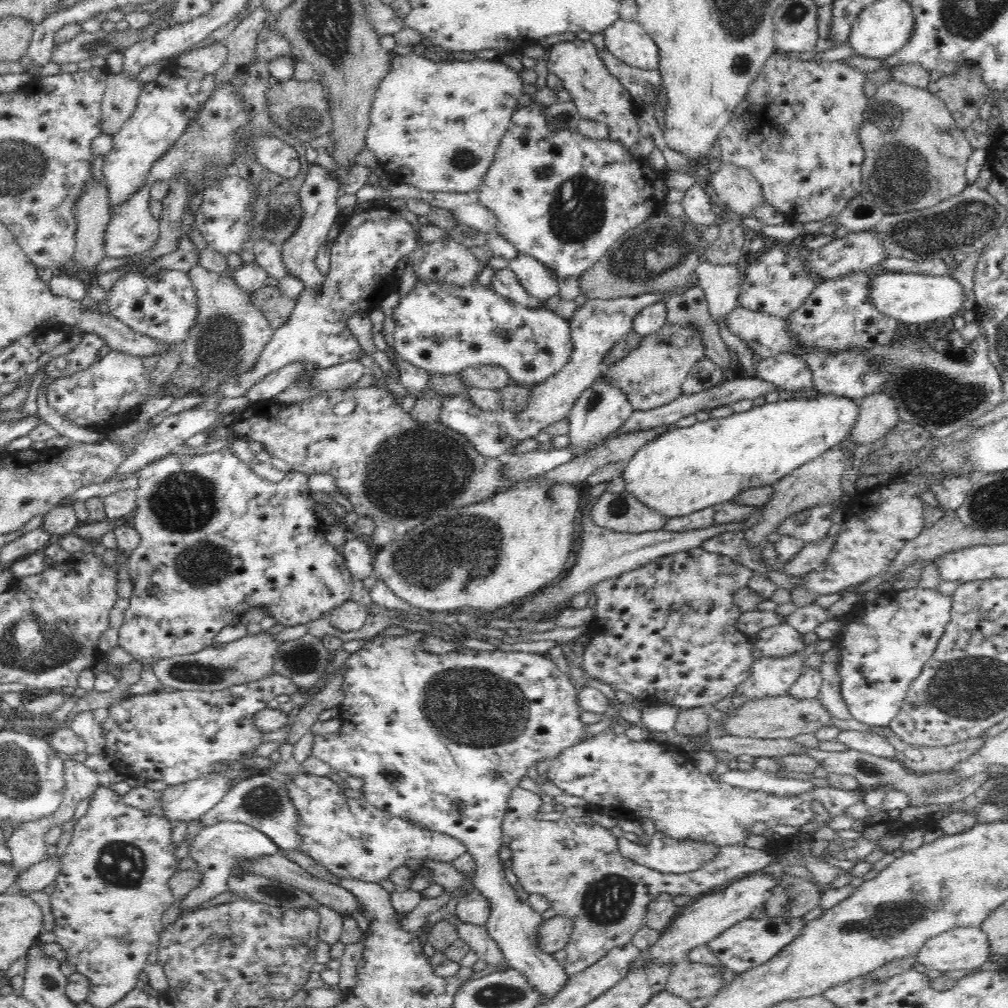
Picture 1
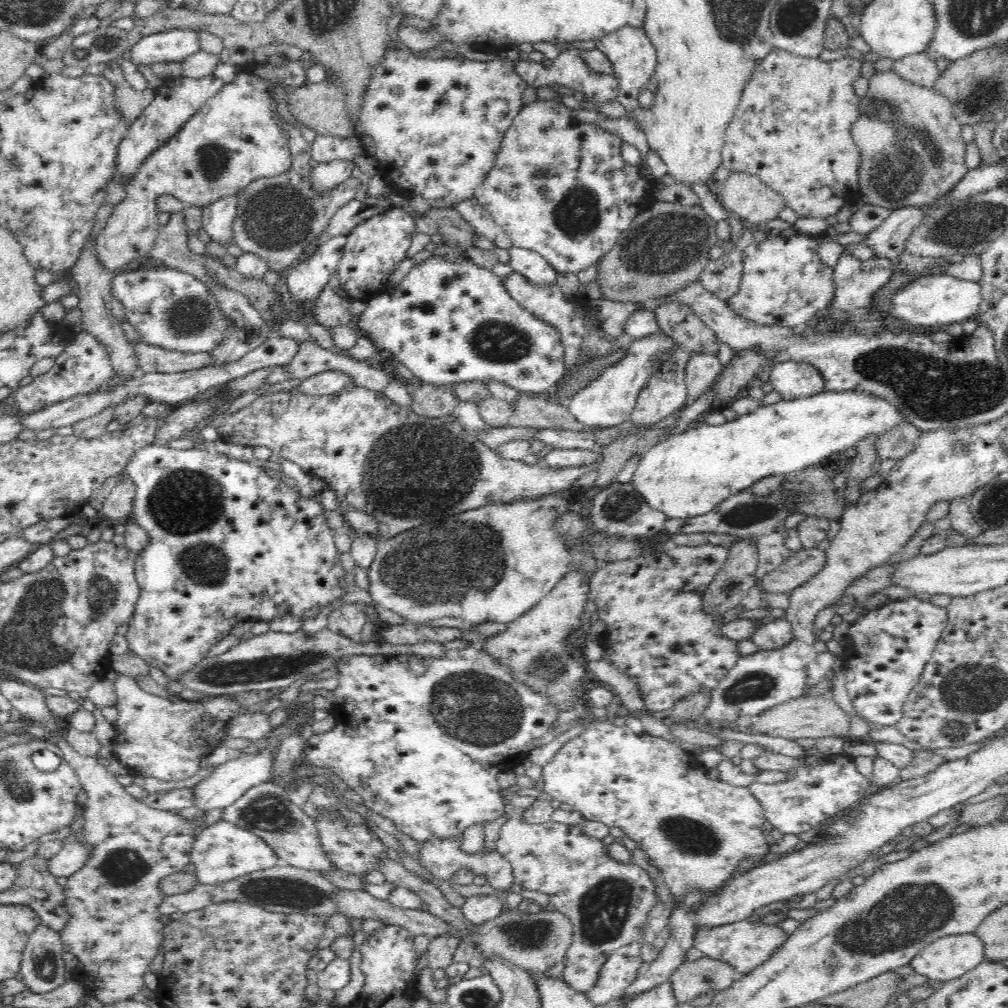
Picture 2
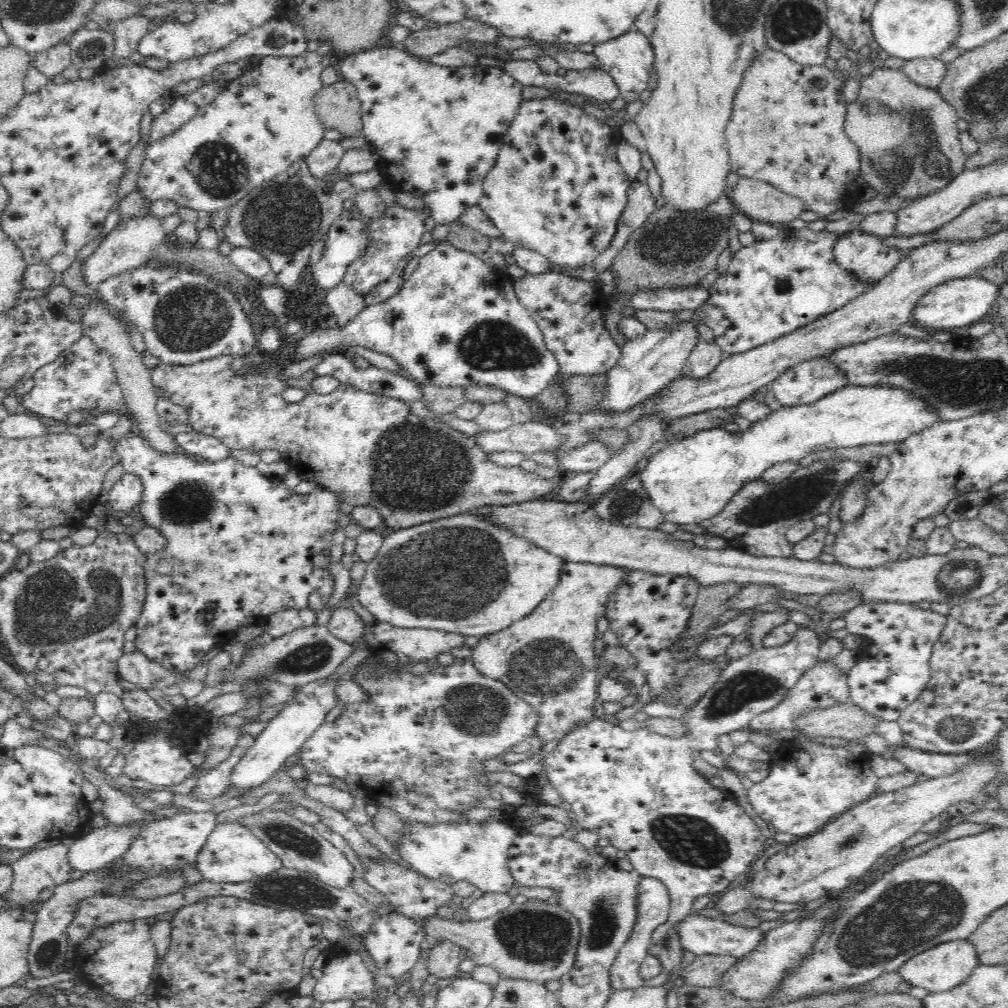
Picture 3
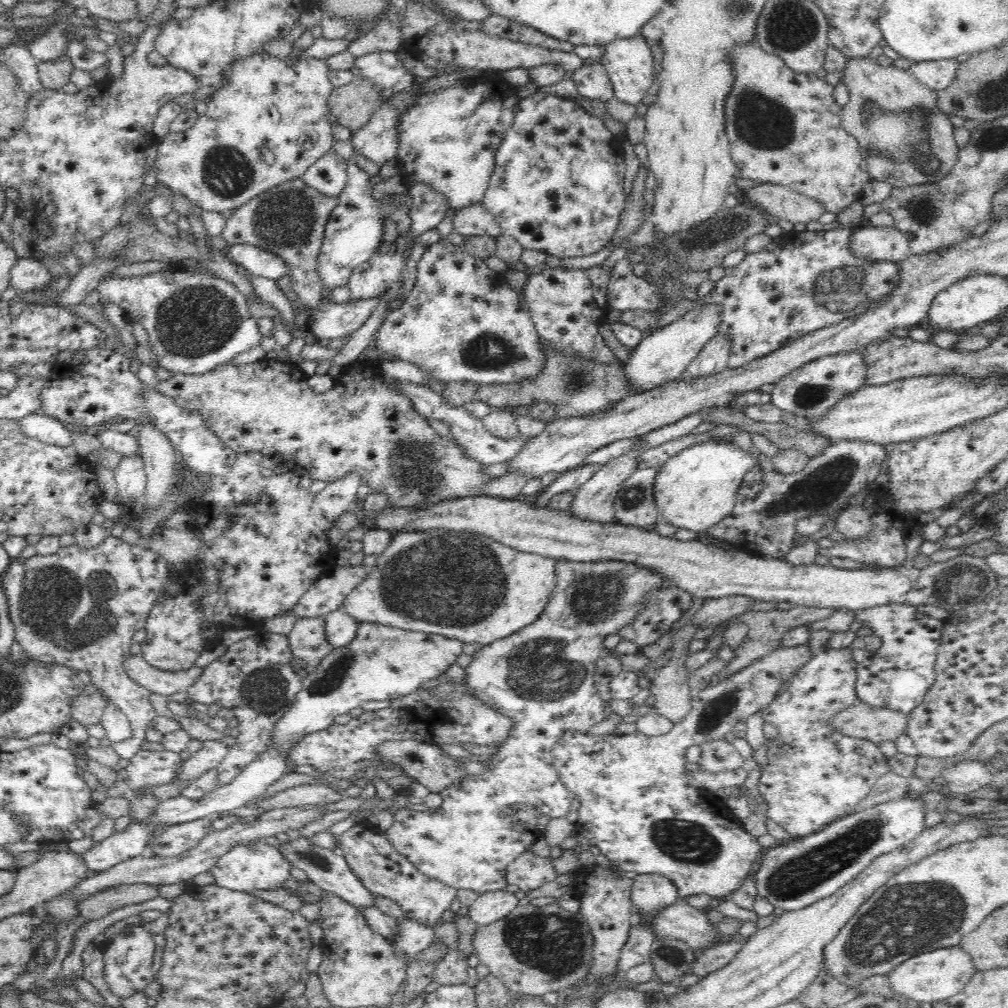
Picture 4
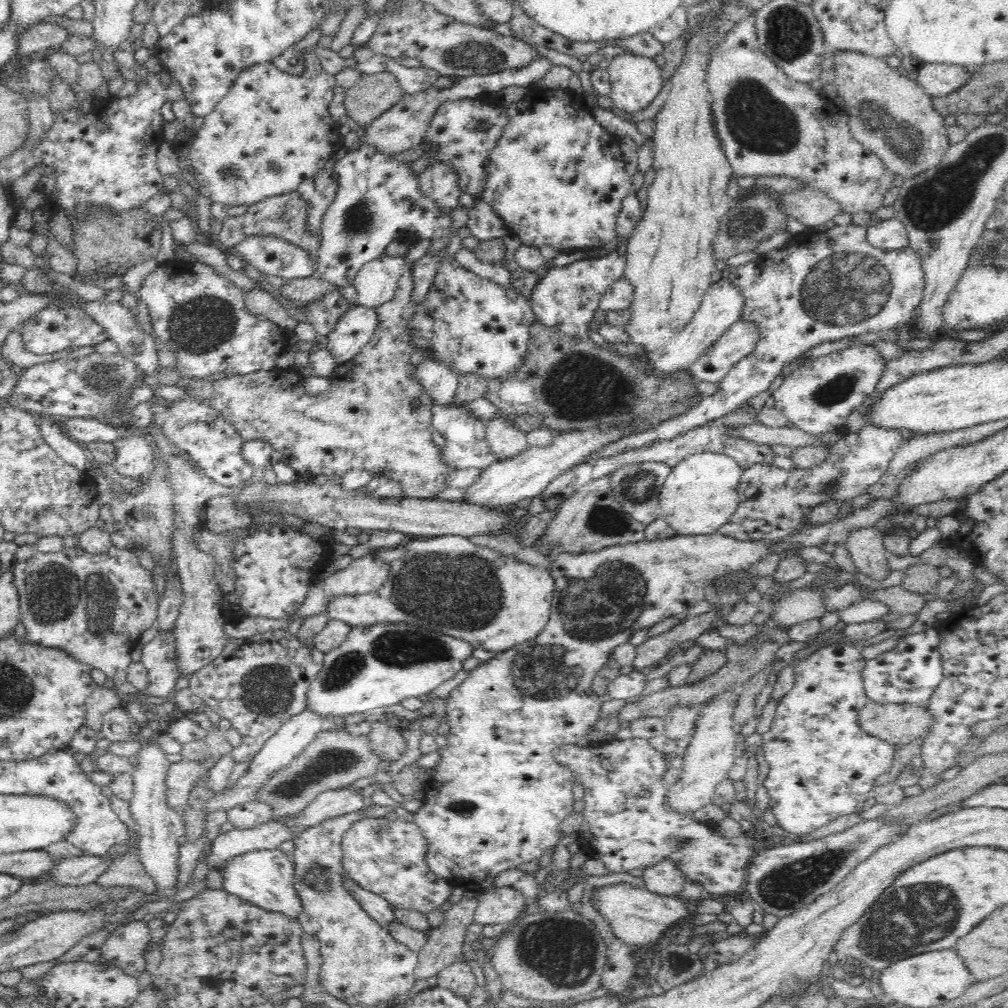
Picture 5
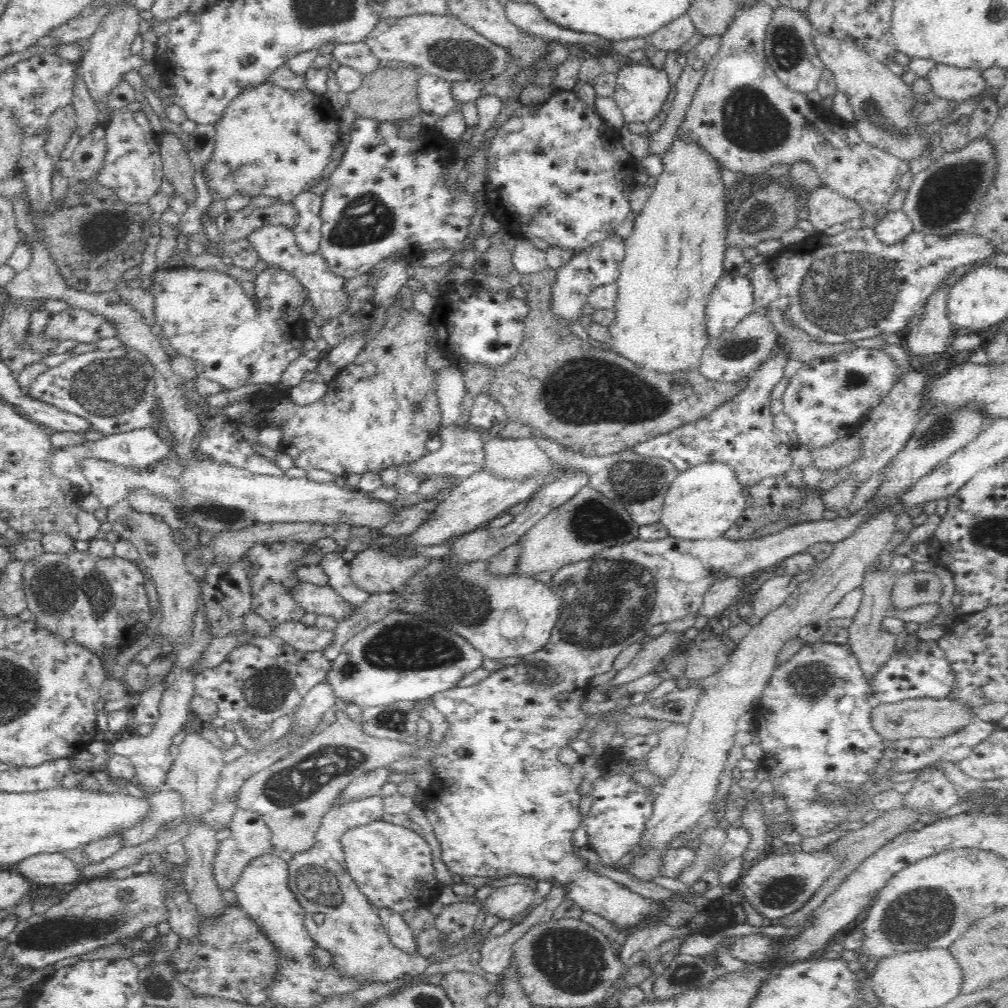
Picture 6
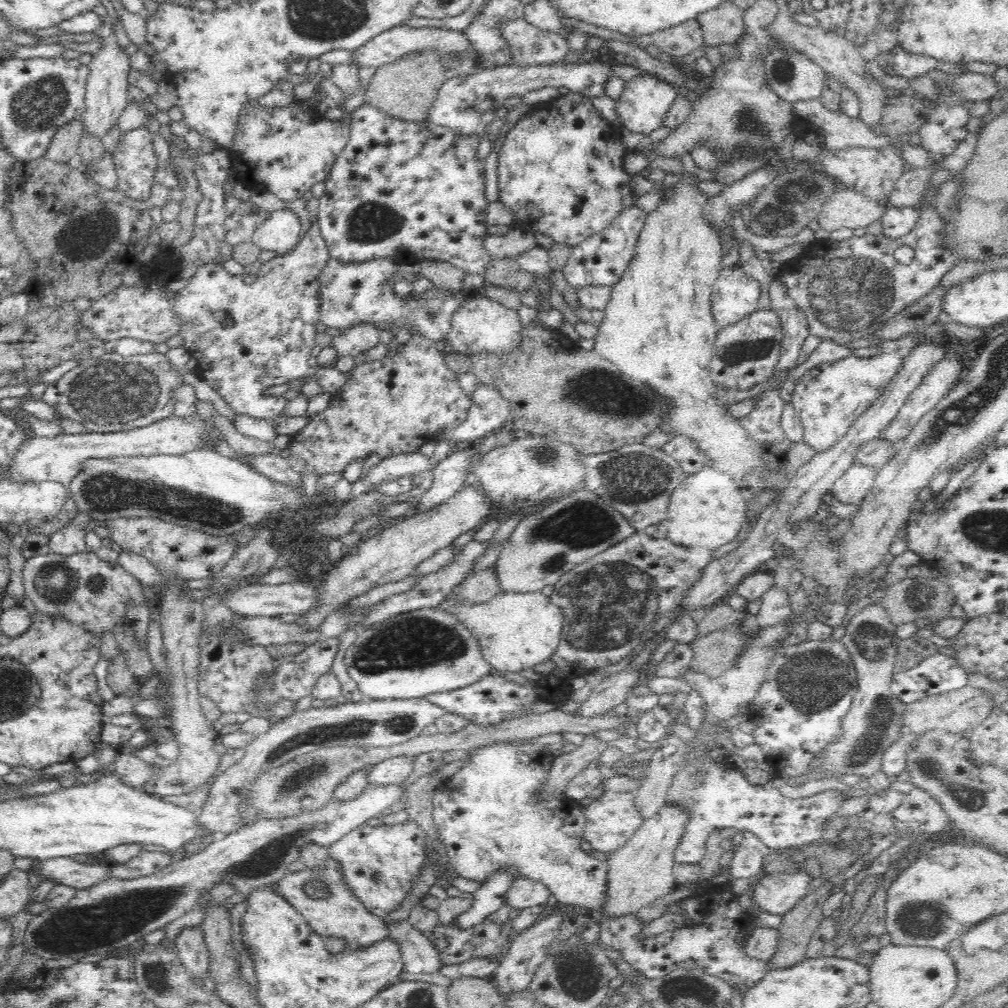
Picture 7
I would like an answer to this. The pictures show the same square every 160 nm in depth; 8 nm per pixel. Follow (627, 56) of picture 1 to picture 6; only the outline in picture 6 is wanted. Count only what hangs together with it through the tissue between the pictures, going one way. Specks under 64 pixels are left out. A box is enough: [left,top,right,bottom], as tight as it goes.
[613,62,671,124]

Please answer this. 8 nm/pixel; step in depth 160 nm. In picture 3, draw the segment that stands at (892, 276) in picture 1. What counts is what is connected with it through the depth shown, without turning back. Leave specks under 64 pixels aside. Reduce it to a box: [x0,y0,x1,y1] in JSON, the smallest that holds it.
[912,275,999,329]

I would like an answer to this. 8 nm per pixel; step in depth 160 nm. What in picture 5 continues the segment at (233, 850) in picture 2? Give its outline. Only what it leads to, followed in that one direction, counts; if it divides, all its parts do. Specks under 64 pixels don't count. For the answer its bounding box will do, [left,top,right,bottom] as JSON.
[221,849,303,919]

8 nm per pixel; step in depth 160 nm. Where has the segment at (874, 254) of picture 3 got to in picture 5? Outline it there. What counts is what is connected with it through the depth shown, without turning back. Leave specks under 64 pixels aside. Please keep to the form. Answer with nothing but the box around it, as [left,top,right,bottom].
[866,218,909,250]

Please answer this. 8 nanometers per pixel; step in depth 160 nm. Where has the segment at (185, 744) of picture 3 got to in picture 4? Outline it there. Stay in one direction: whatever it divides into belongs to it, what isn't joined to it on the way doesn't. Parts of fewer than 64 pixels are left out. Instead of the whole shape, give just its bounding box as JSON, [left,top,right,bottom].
[123,750,182,788]

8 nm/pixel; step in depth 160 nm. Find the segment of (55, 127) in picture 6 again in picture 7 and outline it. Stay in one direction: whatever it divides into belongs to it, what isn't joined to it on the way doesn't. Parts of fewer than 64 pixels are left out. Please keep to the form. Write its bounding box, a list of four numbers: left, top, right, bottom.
[45,120,82,164]

